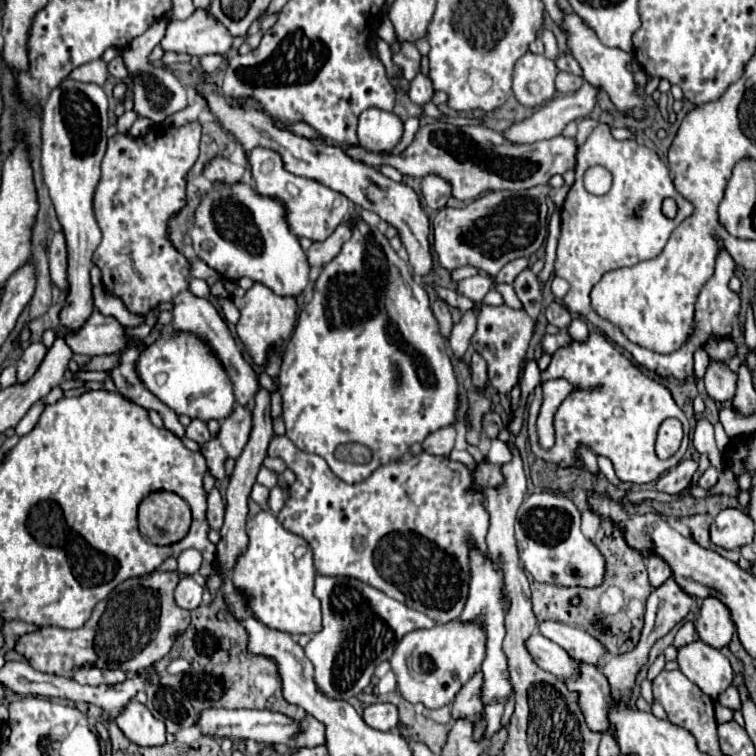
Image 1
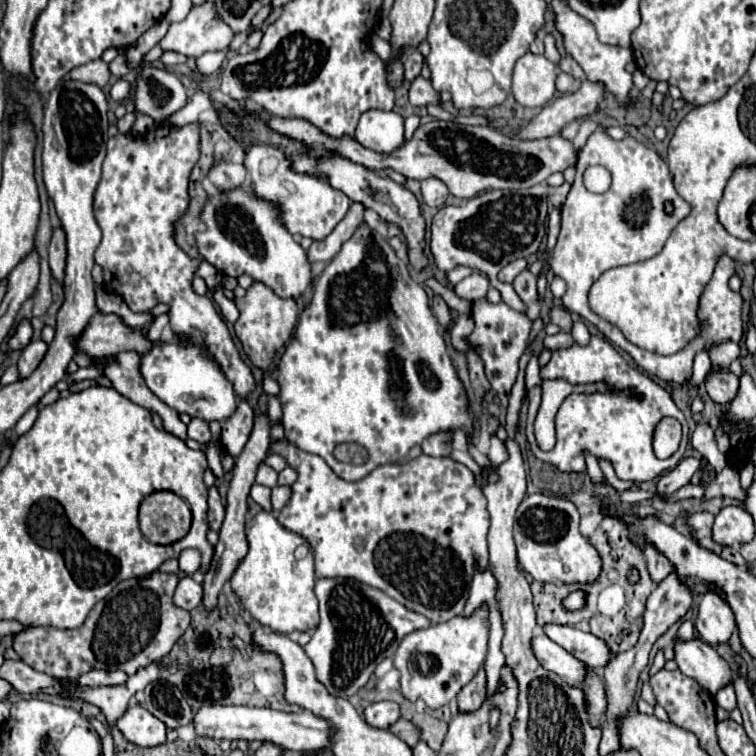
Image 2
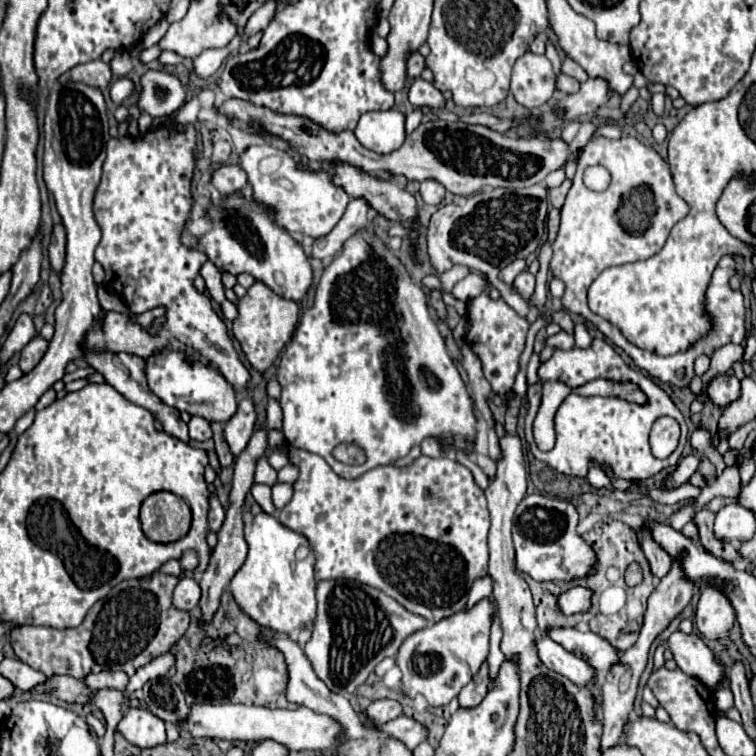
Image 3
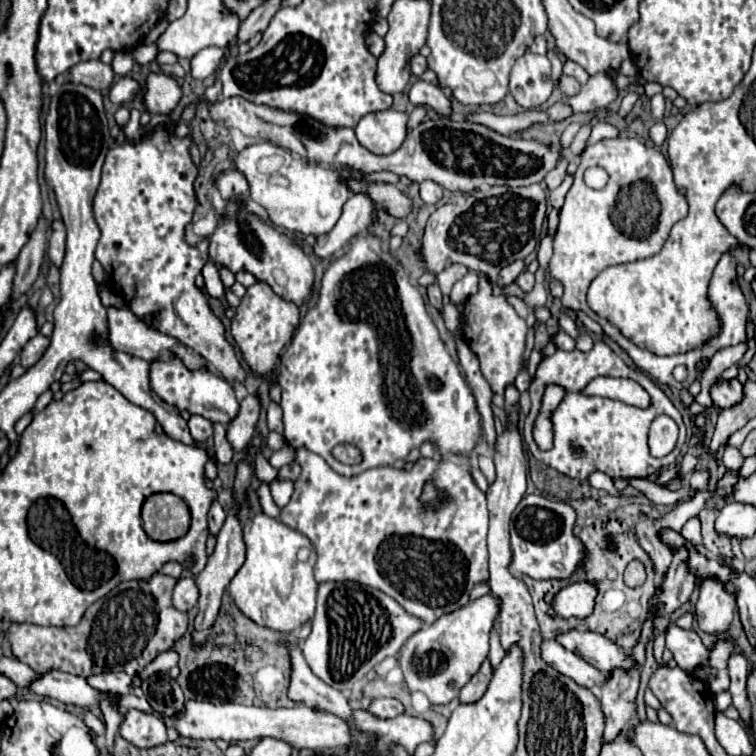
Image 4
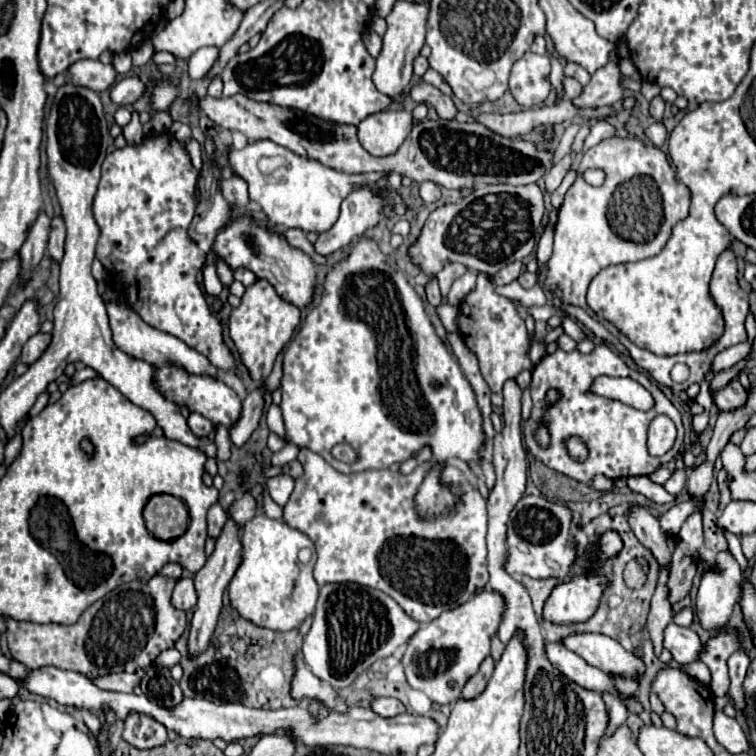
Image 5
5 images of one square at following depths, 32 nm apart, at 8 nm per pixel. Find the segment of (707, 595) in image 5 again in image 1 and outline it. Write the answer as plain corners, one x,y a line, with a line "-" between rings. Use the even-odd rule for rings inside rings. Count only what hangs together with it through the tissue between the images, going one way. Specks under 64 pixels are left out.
708,598
702,602
702,612
696,620
696,632
704,644
720,650
730,644
734,630
736,626
732,624
730,612
720,600

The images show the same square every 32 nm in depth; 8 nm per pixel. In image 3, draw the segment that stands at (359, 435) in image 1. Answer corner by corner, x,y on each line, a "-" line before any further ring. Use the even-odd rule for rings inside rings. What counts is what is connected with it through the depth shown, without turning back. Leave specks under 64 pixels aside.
368,228
356,232
332,264
322,272
314,304
302,314
292,342
282,352
278,382
282,386
280,406
284,410
282,430
286,442
322,456
330,468
346,480
360,478
376,466
394,464
398,458
404,458
412,446
418,446
428,436
438,436
444,446
452,446
454,438
462,434
464,448
468,448
476,436
472,398
468,396
468,390
452,358
448,356
440,330
428,312
422,286
410,280
404,264
394,256
388,244
-
392,354
400,360
398,378
402,380
392,380
396,378
396,374
388,368
-
340,442
352,442
364,448
366,462
360,466
338,462
332,456
332,450

